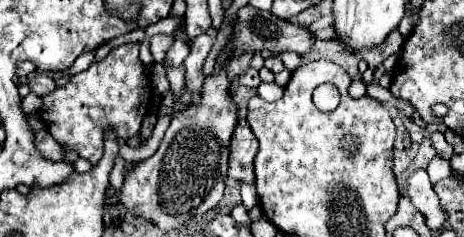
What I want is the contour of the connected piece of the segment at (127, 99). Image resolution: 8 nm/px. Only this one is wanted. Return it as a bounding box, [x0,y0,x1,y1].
[39,43,151,165]

